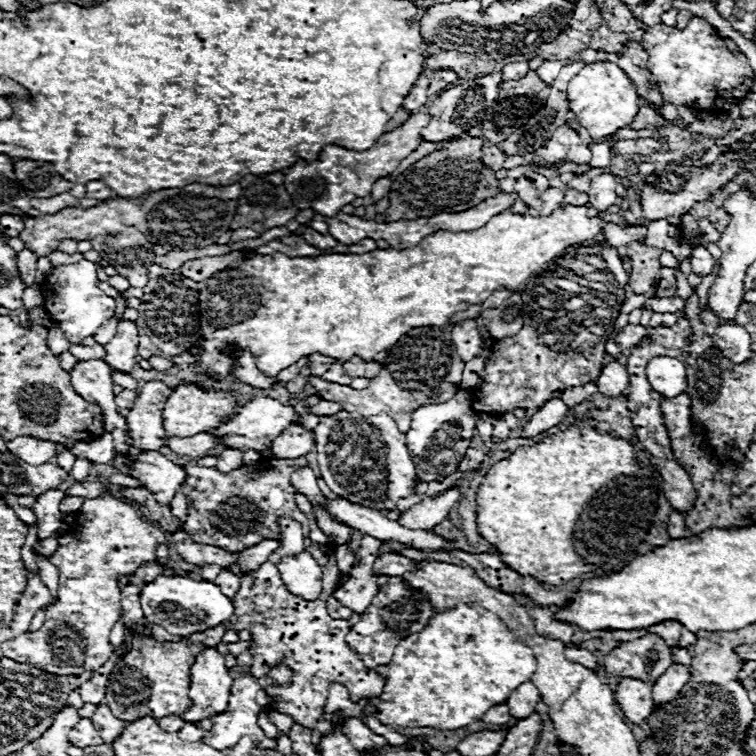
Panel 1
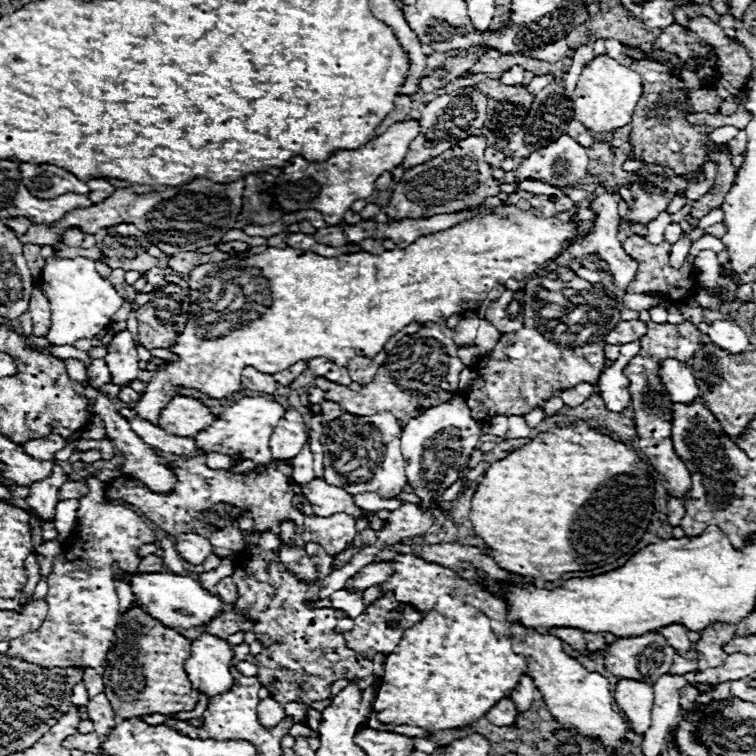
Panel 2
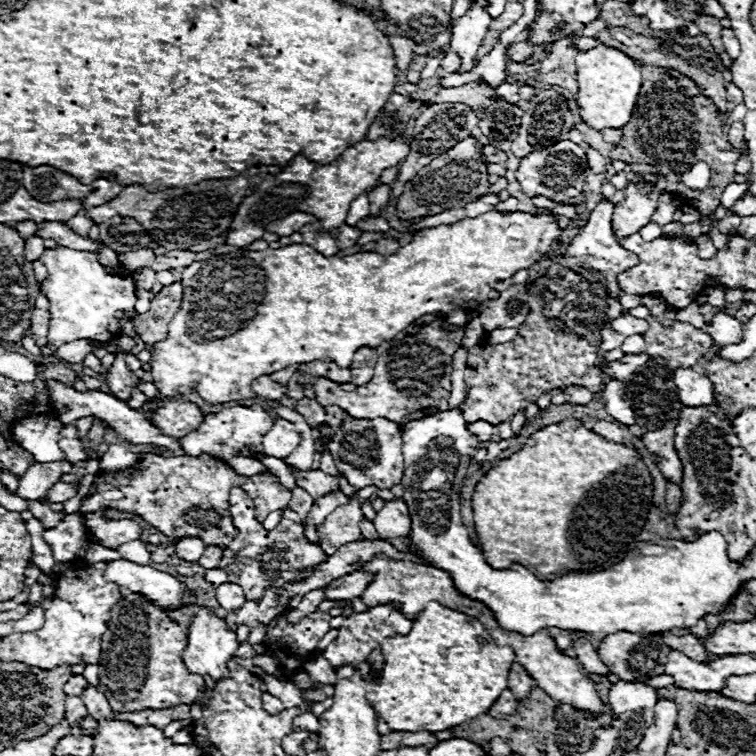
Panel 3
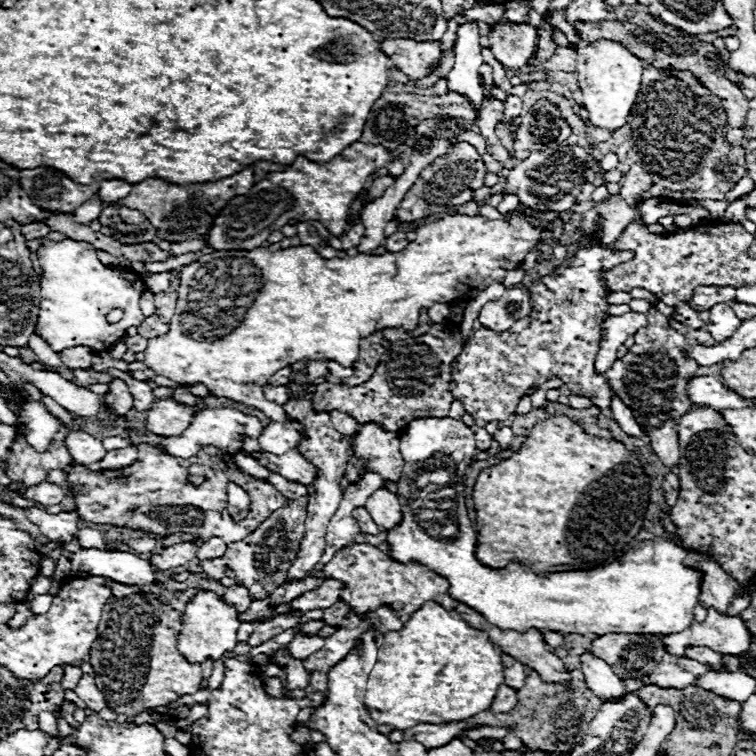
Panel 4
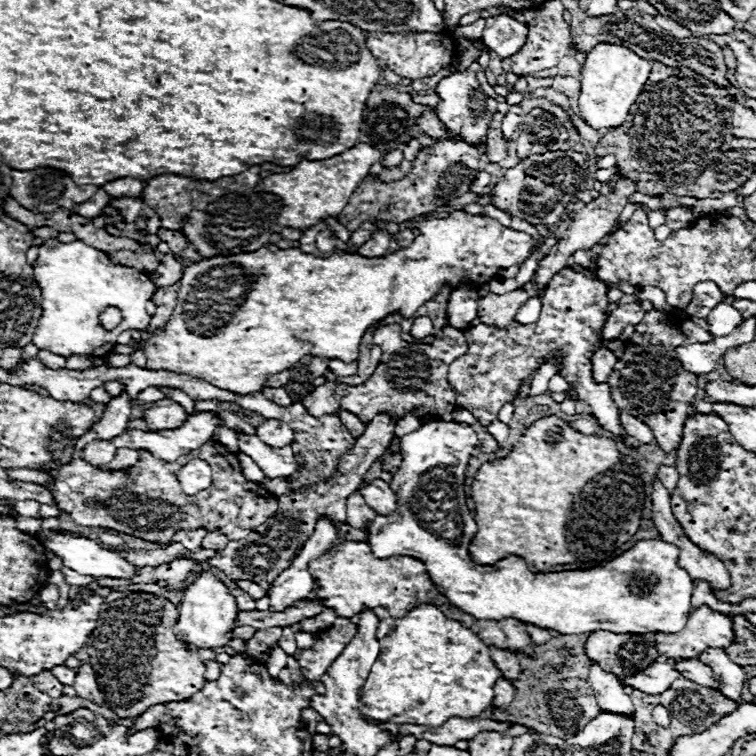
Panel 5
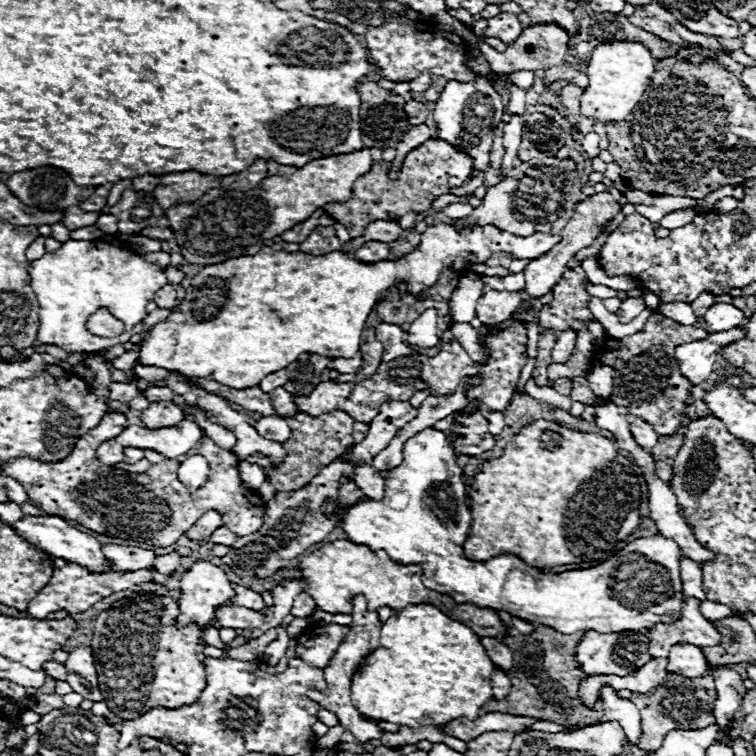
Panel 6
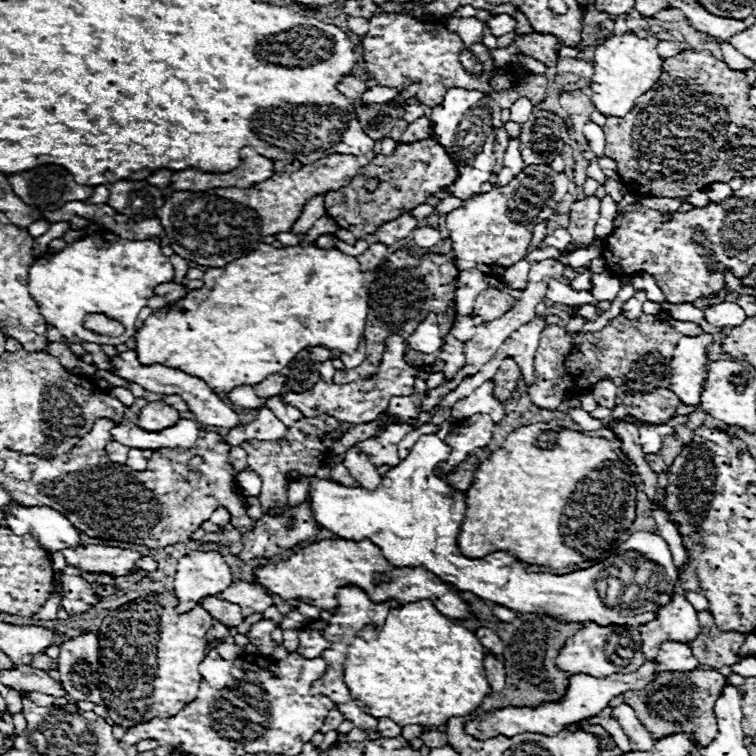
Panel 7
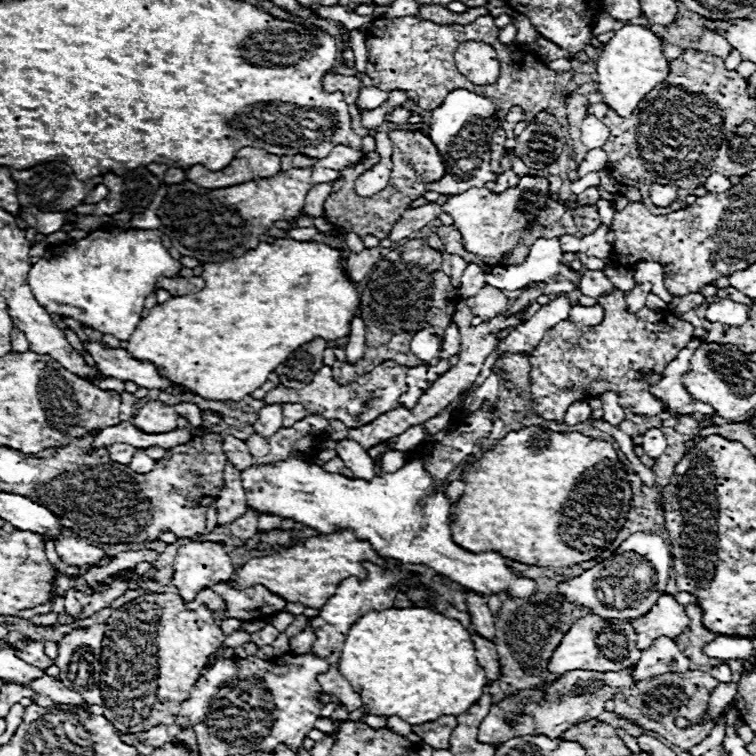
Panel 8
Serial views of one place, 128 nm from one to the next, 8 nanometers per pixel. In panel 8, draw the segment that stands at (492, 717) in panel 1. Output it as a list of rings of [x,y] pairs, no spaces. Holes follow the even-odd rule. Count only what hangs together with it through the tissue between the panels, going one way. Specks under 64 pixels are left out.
[[[472,634],[472,640],[476,640],[476,656],[480,660],[480,666],[484,668],[488,680],[496,682],[498,676],[500,676],[500,658],[498,658],[494,642],[484,640],[478,634]]]

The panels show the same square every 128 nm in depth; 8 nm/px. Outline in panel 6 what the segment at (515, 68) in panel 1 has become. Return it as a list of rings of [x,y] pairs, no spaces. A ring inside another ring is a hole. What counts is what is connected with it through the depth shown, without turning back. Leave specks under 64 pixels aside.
[[[512,116],[510,122],[504,124],[504,162],[502,162],[502,170],[508,172],[514,168],[516,156],[518,156],[518,148],[520,148],[520,138],[522,138],[522,118],[520,116]]]

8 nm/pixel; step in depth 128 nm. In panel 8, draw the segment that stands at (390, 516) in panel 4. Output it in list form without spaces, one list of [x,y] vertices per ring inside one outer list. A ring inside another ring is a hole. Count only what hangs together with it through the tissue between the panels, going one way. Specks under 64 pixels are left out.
[[[340,440],[336,452],[344,460],[344,464],[352,470],[352,474],[356,478],[372,480],[376,476],[374,462],[372,462],[372,458],[368,456],[368,452],[360,444],[356,444],[352,440]]]

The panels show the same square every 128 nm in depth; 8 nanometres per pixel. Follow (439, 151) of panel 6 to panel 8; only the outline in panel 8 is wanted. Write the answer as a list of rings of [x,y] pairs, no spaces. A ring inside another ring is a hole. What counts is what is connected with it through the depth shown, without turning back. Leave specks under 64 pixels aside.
[[[394,130],[388,134],[394,146],[392,152],[392,174],[388,180],[388,186],[374,194],[372,198],[364,198],[358,196],[354,192],[354,182],[360,174],[364,174],[366,170],[370,170],[374,164],[380,162],[380,156],[376,152],[366,154],[364,164],[356,164],[352,168],[344,168],[344,176],[340,176],[340,180],[336,180],[336,184],[332,184],[332,192],[324,202],[324,216],[328,222],[334,224],[334,230],[340,234],[346,232],[354,232],[358,236],[366,236],[372,234],[376,238],[386,238],[392,230],[392,226],[396,224],[396,220],[402,216],[404,210],[410,208],[410,202],[414,202],[416,198],[424,196],[428,192],[428,184],[440,180],[446,174],[444,168],[444,160],[438,152],[438,148],[434,146],[434,142],[424,136],[422,132],[410,132],[410,130]]]

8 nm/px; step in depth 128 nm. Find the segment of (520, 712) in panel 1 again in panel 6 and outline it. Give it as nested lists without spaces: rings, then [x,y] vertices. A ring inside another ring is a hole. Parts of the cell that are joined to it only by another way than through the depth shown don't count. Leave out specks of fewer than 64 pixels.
[[[480,638],[480,642],[484,644],[484,648],[488,648],[488,656],[492,656],[492,662],[498,666],[498,668],[502,668],[504,672],[508,672],[512,666],[514,666],[514,658],[512,658],[512,650],[506,646],[506,644],[502,644],[502,642],[498,642],[496,638]]]

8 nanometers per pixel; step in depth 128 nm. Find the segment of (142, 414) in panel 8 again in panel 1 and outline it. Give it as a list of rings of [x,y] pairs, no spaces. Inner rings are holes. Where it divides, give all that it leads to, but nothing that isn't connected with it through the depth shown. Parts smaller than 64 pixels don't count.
[[[182,382],[176,388],[172,388],[166,406],[164,406],[164,428],[166,436],[194,436],[198,432],[210,432],[218,428],[220,424],[226,424],[238,410],[238,396],[236,392],[224,392],[214,388],[202,388],[194,382]]]

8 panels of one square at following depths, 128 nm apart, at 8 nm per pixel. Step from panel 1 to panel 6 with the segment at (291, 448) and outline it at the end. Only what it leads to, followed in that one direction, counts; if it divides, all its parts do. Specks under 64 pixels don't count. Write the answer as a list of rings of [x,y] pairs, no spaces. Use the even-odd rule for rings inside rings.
[[[264,416],[262,420],[258,420],[256,430],[260,436],[272,442],[286,442],[290,438],[290,428],[280,416]]]

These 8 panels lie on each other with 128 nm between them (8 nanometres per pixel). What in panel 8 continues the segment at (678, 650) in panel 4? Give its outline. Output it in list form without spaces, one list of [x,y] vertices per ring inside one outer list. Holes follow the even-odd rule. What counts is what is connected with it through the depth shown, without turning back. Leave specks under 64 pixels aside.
[[[664,594],[652,606],[648,616],[630,622],[638,634],[638,648],[646,650],[660,636],[680,636],[684,628],[688,628],[690,618],[684,612],[684,606],[674,600],[674,596]]]

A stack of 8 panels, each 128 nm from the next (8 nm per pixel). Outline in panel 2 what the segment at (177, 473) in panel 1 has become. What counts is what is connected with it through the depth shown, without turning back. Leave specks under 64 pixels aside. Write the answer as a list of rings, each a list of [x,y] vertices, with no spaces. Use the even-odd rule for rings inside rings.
[[[96,358],[92,360],[92,364],[88,366],[88,380],[82,382],[84,386],[90,386],[90,388],[102,388],[104,384],[112,382],[112,376],[108,372],[108,366],[104,362],[104,358]],[[100,394],[100,396],[92,402],[92,408],[94,408],[94,414],[98,414],[98,416],[104,420],[106,436],[114,442],[116,450],[122,454],[122,472],[124,472],[126,476],[132,476],[132,478],[144,482],[144,484],[146,484],[148,488],[152,488],[152,492],[156,492],[156,494],[168,494],[168,492],[172,492],[174,486],[176,486],[176,474],[174,474],[166,464],[160,462],[160,456],[158,456],[152,448],[148,448],[148,444],[144,444],[144,442],[136,436],[136,432],[130,428],[128,420],[126,420],[124,416],[120,416],[120,412],[116,410],[112,398],[106,396],[106,394]]]

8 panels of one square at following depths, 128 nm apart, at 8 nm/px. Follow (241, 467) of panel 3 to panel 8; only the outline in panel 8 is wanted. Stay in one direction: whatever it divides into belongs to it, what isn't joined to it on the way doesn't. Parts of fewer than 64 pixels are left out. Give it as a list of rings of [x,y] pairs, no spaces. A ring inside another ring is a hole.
[[[418,454],[398,472],[376,474],[370,482],[324,472],[320,466],[304,460],[268,464],[268,468],[250,466],[241,472],[241,477],[246,502],[258,512],[274,512],[282,518],[292,518],[320,534],[332,534],[342,528],[354,530],[356,536],[368,540],[380,556],[400,564],[424,564],[462,588],[484,596],[502,592],[512,598],[530,600],[536,594],[536,582],[516,576],[500,552],[472,554],[452,540],[452,504],[446,494],[436,492],[434,480]]]

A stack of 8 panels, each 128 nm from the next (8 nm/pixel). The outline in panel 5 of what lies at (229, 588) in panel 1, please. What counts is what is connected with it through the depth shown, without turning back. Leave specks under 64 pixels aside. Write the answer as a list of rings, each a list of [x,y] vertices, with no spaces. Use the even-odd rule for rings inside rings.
[[[234,588],[234,590],[230,590],[230,594],[236,598],[240,610],[254,610],[254,606],[256,606],[256,604],[254,604],[254,598],[250,598],[244,590]]]

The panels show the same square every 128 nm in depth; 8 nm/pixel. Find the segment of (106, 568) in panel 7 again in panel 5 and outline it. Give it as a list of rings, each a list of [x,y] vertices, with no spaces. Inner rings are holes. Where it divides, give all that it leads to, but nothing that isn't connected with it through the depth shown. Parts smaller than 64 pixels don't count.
[[[168,544],[168,548],[160,548],[160,550],[122,550],[120,554],[128,560],[132,560],[132,564],[136,566],[162,566],[162,564],[170,564],[174,560],[180,558],[180,554],[184,554],[186,548],[182,544]]]

